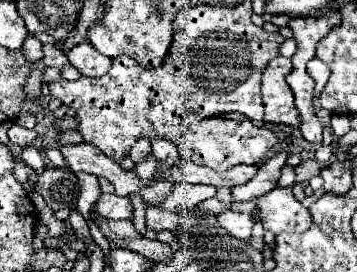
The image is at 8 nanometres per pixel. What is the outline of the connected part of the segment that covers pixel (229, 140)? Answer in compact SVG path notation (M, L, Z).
M237 112L217 116L217 118L207 118L195 124L189 132L179 136L175 140L175 146L181 154L181 158L191 160L201 166L209 166L213 170L227 170L237 164L259 164L261 158L275 146L277 138L271 130L251 126L251 122Z

